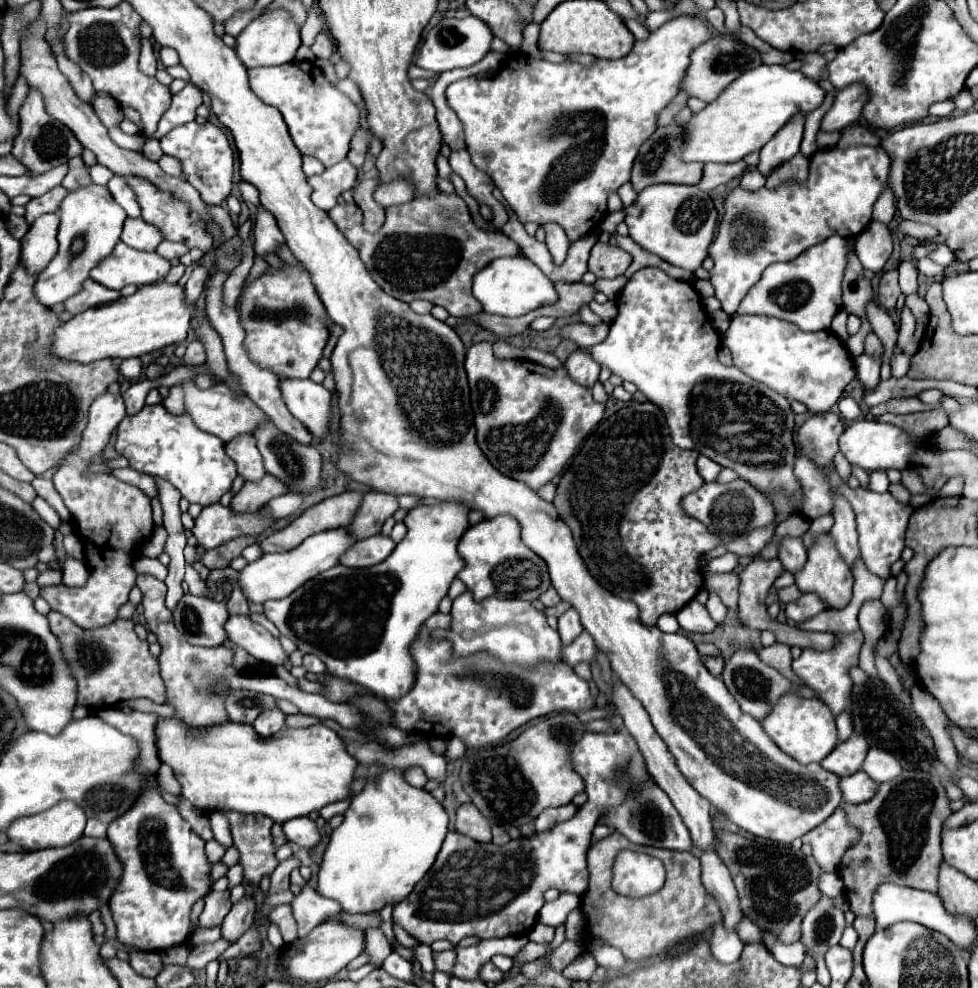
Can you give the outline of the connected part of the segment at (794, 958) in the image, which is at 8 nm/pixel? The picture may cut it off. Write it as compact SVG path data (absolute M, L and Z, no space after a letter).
M770 936L770 948L768 948L784 966L800 966L804 960L804 948L800 942L796 942L794 946L782 946L778 942L774 942L774 938Z

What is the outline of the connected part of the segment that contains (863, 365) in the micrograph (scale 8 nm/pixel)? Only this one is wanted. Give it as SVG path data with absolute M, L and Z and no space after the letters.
M868 354L856 358L856 372L862 380L862 390L872 390L880 382L880 362Z

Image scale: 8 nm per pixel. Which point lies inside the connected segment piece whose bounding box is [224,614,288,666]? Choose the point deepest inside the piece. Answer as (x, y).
(255, 639)

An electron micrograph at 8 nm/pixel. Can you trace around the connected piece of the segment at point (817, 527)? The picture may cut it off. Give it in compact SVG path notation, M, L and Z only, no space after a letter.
M820 516L820 518L816 518L816 520L810 524L810 530L802 536L804 546L808 548L808 544L812 542L812 538L816 538L818 532L820 532L820 534L822 534L822 532L828 532L828 530L832 528L832 524L834 524L834 518L832 518L832 516Z

